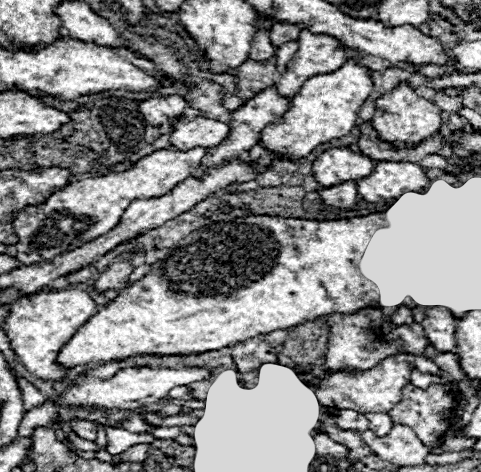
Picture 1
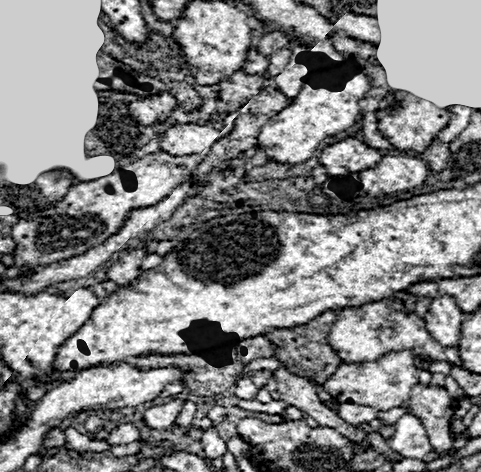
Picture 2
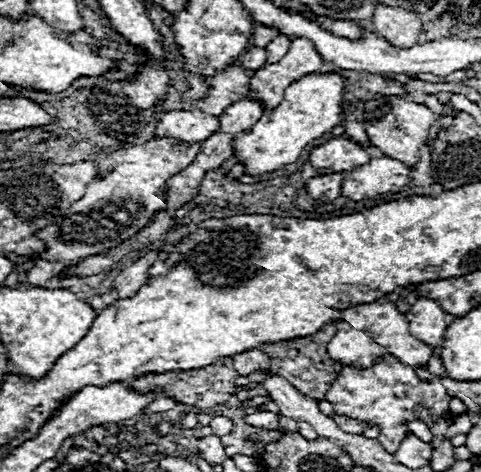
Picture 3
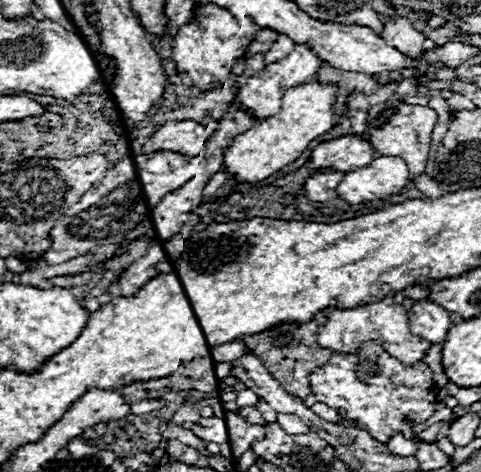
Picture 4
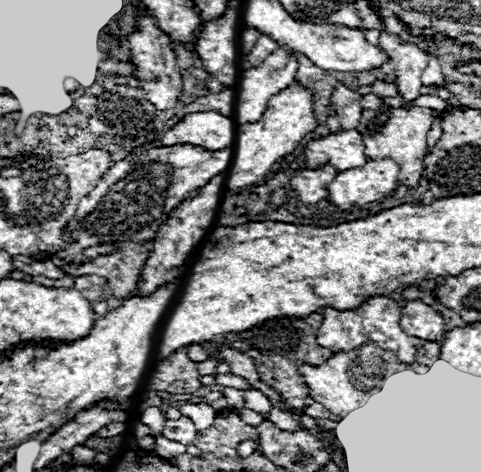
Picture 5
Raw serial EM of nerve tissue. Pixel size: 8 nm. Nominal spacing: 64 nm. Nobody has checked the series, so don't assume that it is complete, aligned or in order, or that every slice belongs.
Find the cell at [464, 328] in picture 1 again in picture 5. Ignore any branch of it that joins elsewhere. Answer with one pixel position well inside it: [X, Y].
[472, 359]

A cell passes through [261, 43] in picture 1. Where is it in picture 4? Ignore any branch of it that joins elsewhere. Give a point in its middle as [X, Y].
[254, 63]

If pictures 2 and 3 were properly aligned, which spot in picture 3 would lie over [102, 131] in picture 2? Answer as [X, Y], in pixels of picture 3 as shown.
[101, 119]

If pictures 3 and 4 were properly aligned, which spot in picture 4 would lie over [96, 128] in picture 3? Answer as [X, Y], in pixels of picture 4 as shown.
[115, 135]

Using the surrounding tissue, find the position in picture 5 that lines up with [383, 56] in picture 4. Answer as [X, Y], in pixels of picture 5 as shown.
[375, 57]

